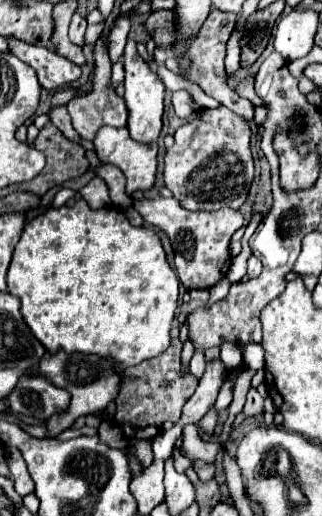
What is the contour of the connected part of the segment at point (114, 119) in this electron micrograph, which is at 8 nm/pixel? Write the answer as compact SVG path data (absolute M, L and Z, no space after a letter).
M109 31L105 35L101 35L101 39L95 43L95 49L93 49L95 63L93 63L93 71L91 71L91 77L93 77L91 91L77 95L67 105L67 111L69 111L71 121L73 121L73 129L83 139L93 139L97 129L103 127L103 125L113 125L113 127L125 127L127 125L125 101L111 87L111 59L109 59L109 53L107 53L107 45L109 45Z

